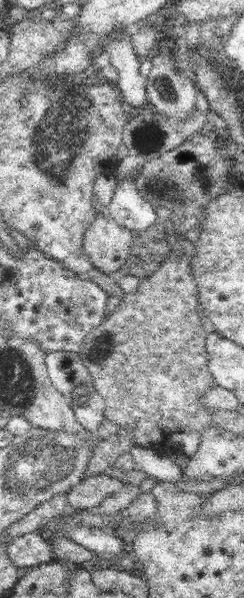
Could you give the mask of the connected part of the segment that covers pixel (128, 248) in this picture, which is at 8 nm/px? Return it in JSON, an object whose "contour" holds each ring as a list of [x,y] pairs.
{"contour":[[[101,212],[96,214],[84,234],[83,251],[94,268],[112,274],[124,268],[127,258],[135,253],[134,236],[112,217]]]}

